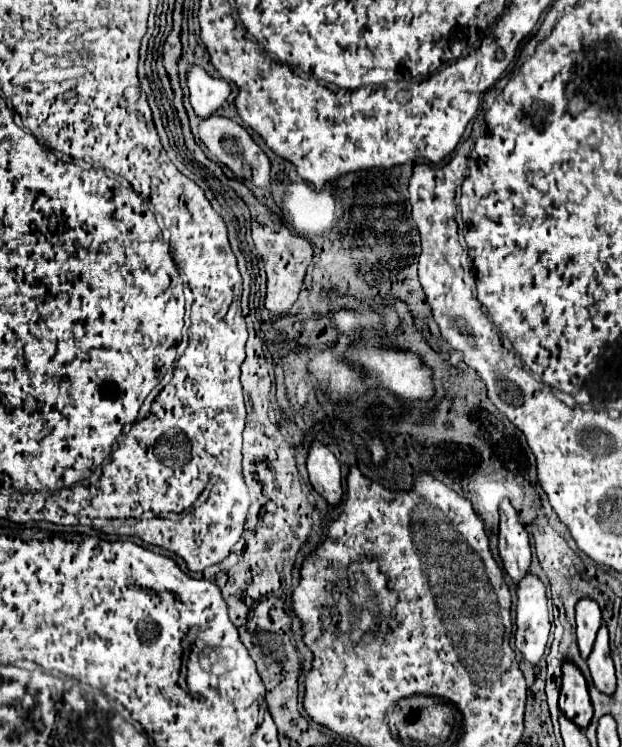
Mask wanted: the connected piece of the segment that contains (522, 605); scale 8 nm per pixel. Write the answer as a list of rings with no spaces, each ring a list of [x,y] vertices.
[[[527,572],[525,580],[519,580],[517,584],[515,646],[531,664],[537,664],[541,660],[549,628],[551,624],[545,584],[533,572]]]

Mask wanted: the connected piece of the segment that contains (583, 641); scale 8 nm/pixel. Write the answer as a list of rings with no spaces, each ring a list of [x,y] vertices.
[[[581,598],[575,606],[575,612],[577,612],[577,644],[581,650],[581,656],[587,658],[593,648],[597,630],[601,626],[601,610],[597,600]]]

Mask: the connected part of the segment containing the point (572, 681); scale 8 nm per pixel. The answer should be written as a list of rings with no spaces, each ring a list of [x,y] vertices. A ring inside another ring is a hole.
[[[565,660],[561,672],[563,672],[561,674],[563,684],[561,684],[559,706],[565,712],[565,716],[571,718],[577,726],[587,728],[587,724],[593,716],[589,690],[587,690],[587,680],[581,674],[581,670],[577,668],[577,664],[573,664],[573,660]]]

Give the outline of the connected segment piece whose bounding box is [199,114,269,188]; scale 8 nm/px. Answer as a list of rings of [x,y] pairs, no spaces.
[[[213,114],[213,116],[205,118],[205,120],[201,120],[201,124],[199,124],[199,140],[207,146],[211,156],[219,164],[229,166],[229,170],[233,170],[235,176],[249,176],[247,180],[251,180],[259,188],[269,186],[269,158],[253,142],[253,138],[247,134],[247,130],[241,124],[237,124],[237,122],[229,120],[229,118]]]

